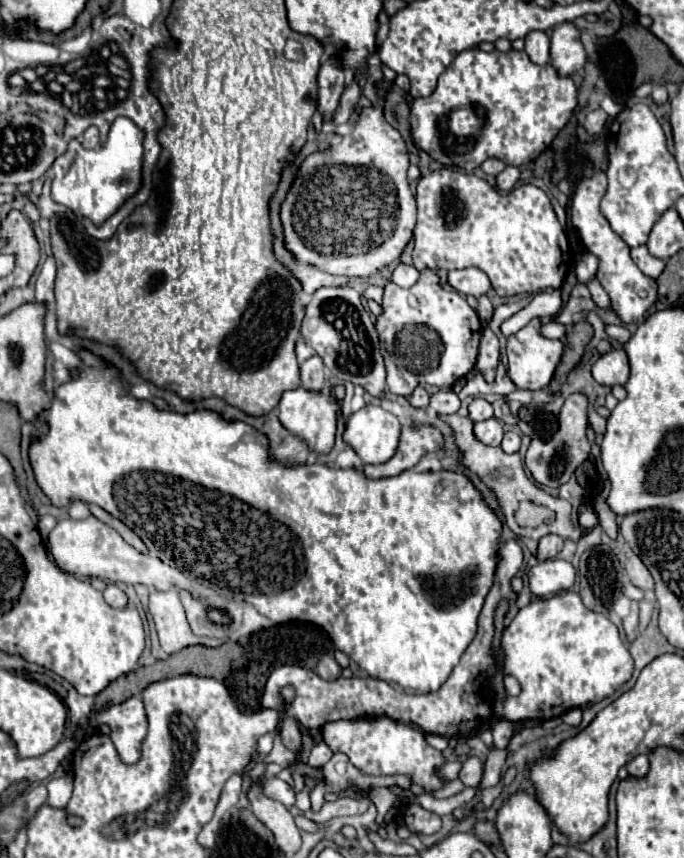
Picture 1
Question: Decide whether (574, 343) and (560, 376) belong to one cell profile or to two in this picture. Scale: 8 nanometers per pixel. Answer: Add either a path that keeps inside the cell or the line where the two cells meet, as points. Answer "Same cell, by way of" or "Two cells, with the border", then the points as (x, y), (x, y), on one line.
Same cell, by way of (569, 360)

